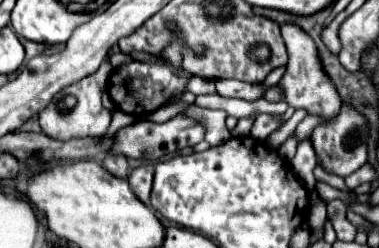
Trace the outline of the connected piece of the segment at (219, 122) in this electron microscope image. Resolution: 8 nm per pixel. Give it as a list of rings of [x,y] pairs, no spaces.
[[[192,103],[180,115],[188,115],[188,117],[194,117],[200,123],[204,123],[204,141],[208,141],[210,145],[220,145],[230,135],[230,131],[224,125],[224,119],[228,115],[222,110],[204,109],[204,107],[198,107]]]

